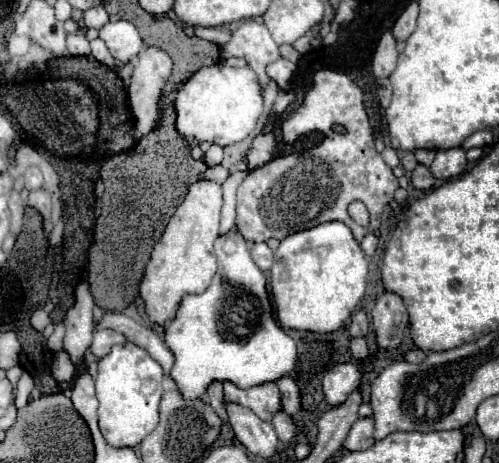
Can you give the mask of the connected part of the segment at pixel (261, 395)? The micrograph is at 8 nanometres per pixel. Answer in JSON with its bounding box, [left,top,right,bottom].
[224,382,280,420]

